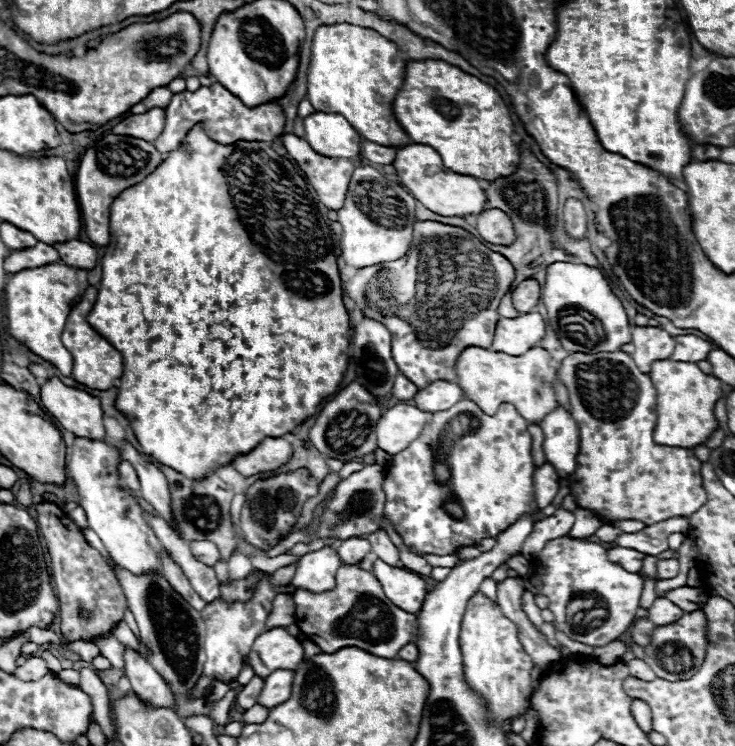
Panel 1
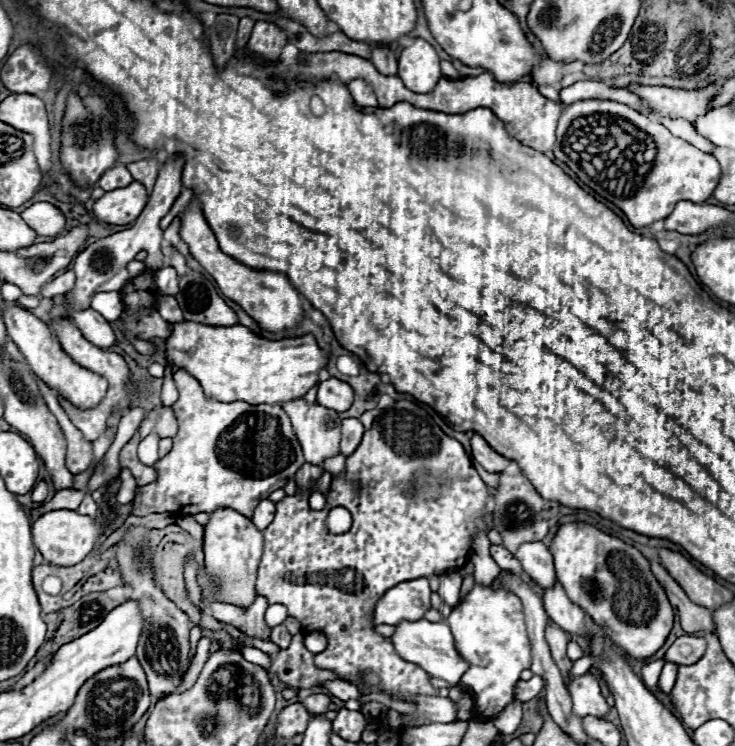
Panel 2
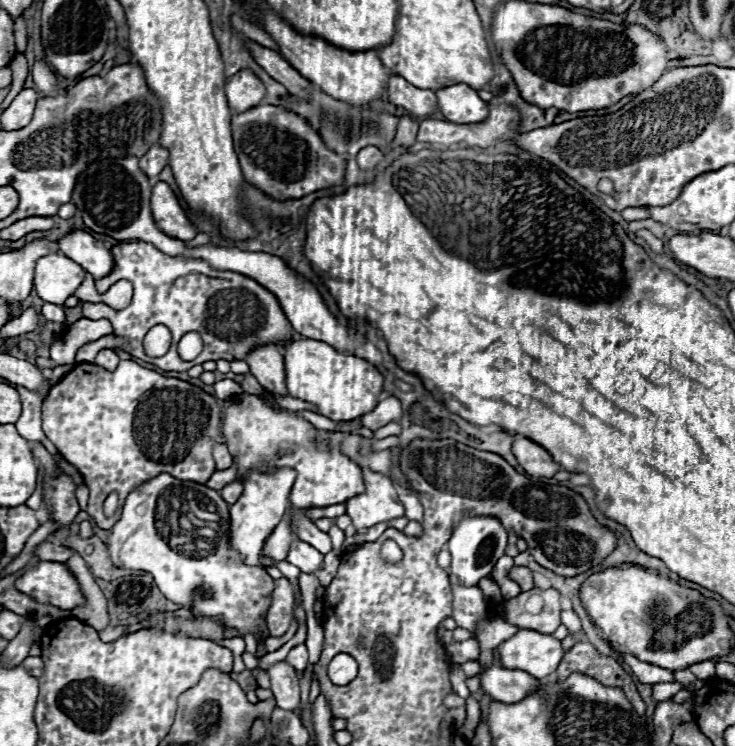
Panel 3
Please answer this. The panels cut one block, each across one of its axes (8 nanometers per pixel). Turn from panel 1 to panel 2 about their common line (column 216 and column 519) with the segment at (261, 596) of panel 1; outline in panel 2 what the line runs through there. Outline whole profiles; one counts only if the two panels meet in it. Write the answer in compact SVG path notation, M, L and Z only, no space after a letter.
M474 584L446 622L452 628L460 656L470 662L470 670L460 682L472 690L476 714L480 718L492 718L514 700L514 686L522 670L530 668L530 640L526 636L522 602L502 586Z

